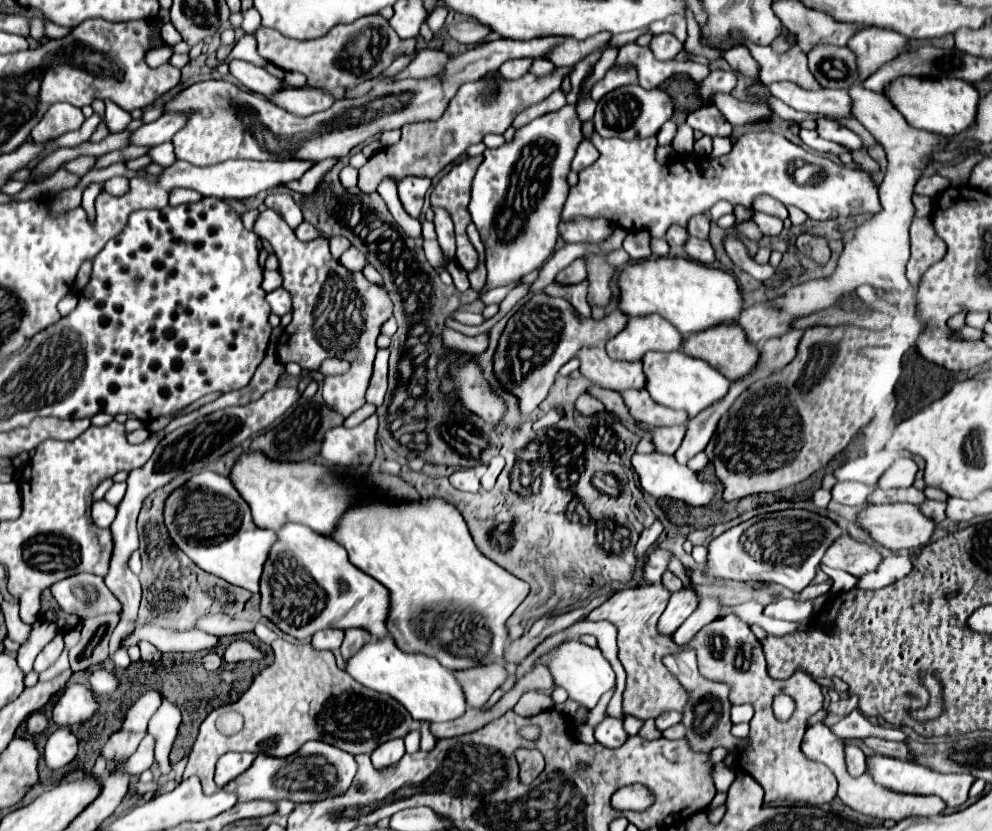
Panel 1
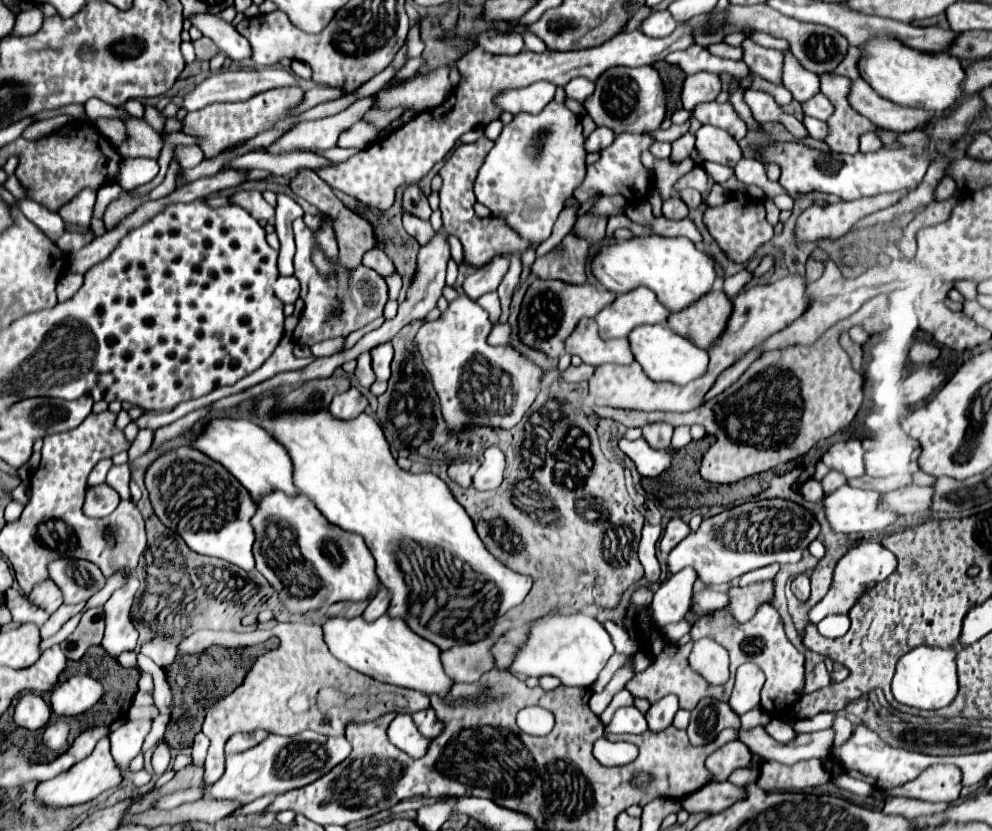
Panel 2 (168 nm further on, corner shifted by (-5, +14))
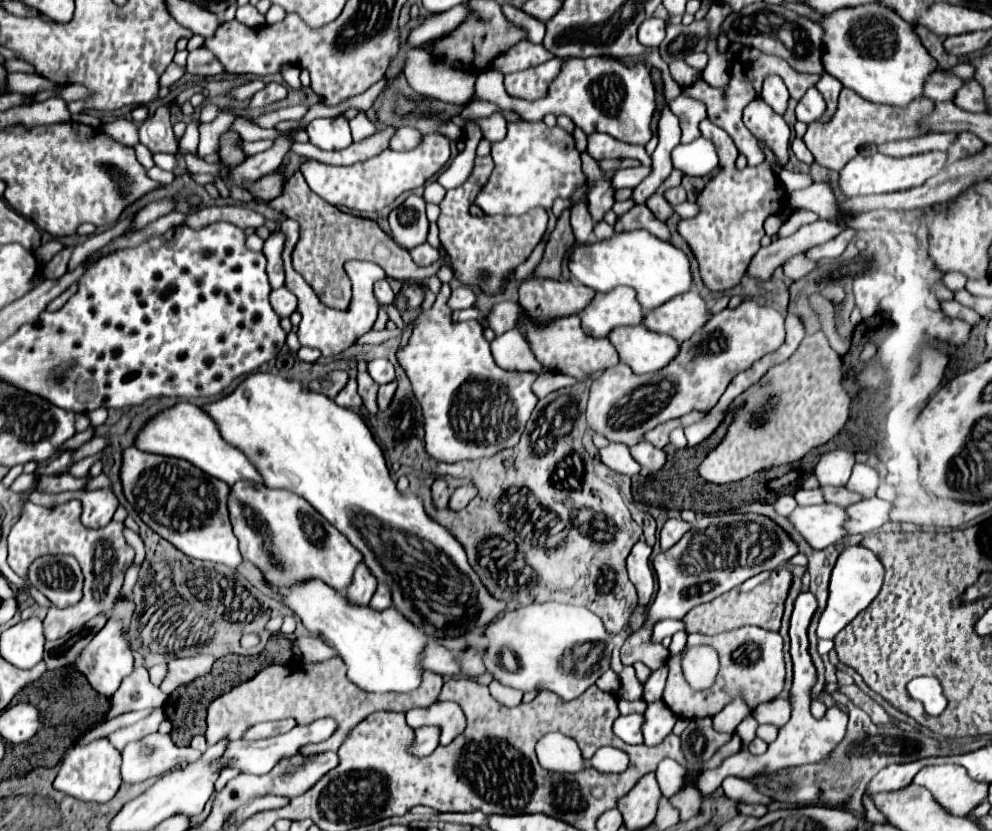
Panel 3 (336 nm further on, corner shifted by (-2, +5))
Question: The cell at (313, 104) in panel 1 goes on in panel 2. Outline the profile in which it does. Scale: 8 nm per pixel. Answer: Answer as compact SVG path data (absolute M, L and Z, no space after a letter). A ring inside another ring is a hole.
M263 68L263 70L239 70L239 72L221 72L213 74L207 80L203 80L199 86L189 90L183 96L181 108L187 112L201 110L203 106L209 106L213 102L239 102L239 100L249 100L253 94L273 90L273 88L285 88L285 86L299 86L299 78L289 72L287 68Z

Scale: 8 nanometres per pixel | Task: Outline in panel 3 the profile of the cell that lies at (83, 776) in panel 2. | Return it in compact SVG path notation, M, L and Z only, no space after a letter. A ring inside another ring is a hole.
M94 739L92 743L86 743L86 745L74 745L72 749L68 749L68 753L62 759L60 771L54 779L54 787L82 801L106 803L116 795L122 783L118 779L120 763L122 763L120 751L108 739Z

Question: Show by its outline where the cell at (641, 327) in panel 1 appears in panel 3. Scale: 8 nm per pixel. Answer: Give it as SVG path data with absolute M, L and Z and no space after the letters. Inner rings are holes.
M616 287L608 293L596 293L582 309L580 321L586 335L606 337L614 327L640 325L642 307L630 287Z

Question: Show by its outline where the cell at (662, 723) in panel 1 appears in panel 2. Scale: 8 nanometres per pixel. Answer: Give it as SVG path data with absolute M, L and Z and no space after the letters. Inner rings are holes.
M669 694L669 696L661 698L659 702L651 704L651 708L649 708L647 716L645 716L647 722L649 722L649 730L659 732L659 730L667 728L673 722L673 716L675 716L677 710L679 710L677 696L673 696L673 694Z

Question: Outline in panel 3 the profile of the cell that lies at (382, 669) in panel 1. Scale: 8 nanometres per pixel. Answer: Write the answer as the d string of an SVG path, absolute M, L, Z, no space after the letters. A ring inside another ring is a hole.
M306 579L304 583L300 581L286 587L278 587L268 581L264 583L294 615L300 617L310 633L322 635L324 641L340 653L348 665L348 679L360 689L374 693L406 693L418 687L422 675L420 653L426 647L428 637L394 607L376 611L368 605L350 603L344 593L328 587L322 579Z

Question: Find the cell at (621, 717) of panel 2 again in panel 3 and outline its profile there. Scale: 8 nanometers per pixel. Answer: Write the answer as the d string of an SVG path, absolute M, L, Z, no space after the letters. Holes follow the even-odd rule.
M638 713L626 715L626 717L620 715L614 723L614 733L630 745L638 745L642 743L642 725L644 725L644 715L638 715Z

